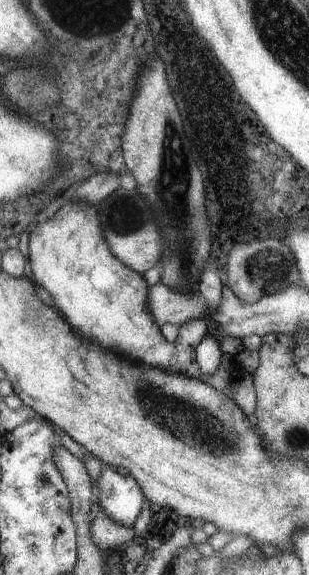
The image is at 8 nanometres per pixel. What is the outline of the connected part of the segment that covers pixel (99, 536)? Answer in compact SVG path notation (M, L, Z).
M100 515L93 520L91 533L93 541L104 554L119 545L125 545L127 541L136 540L133 527L124 526L105 515Z

